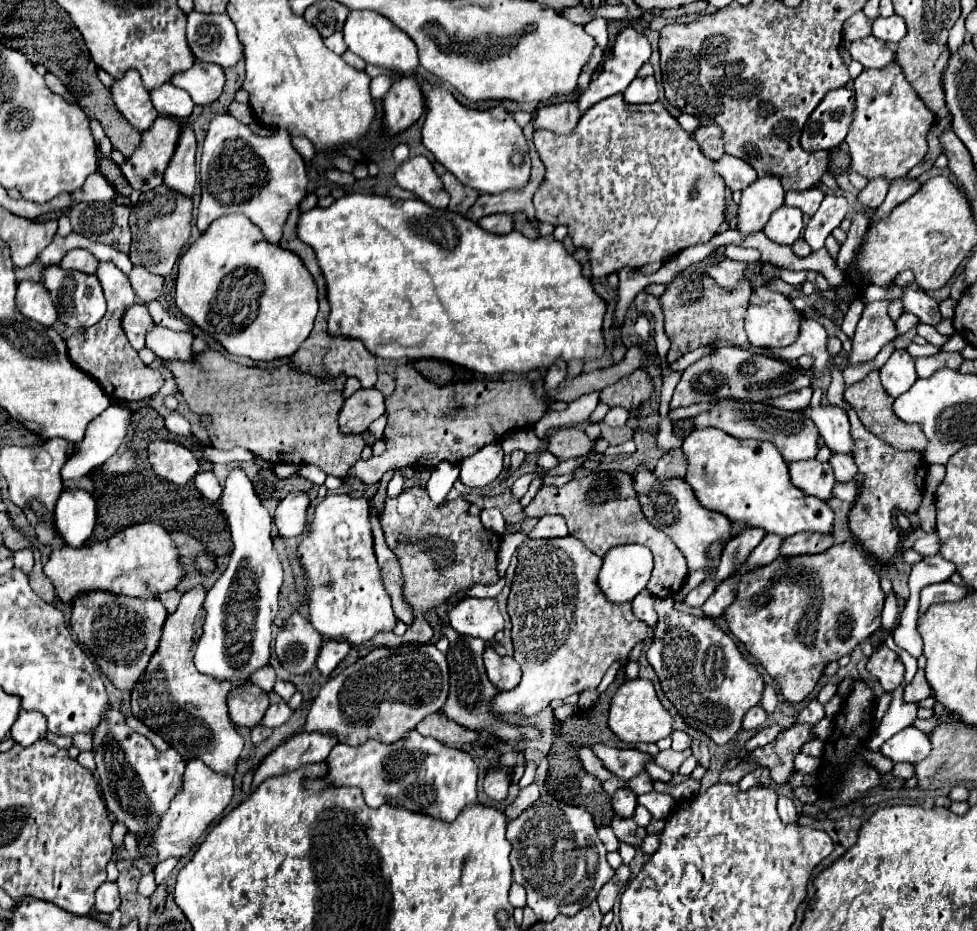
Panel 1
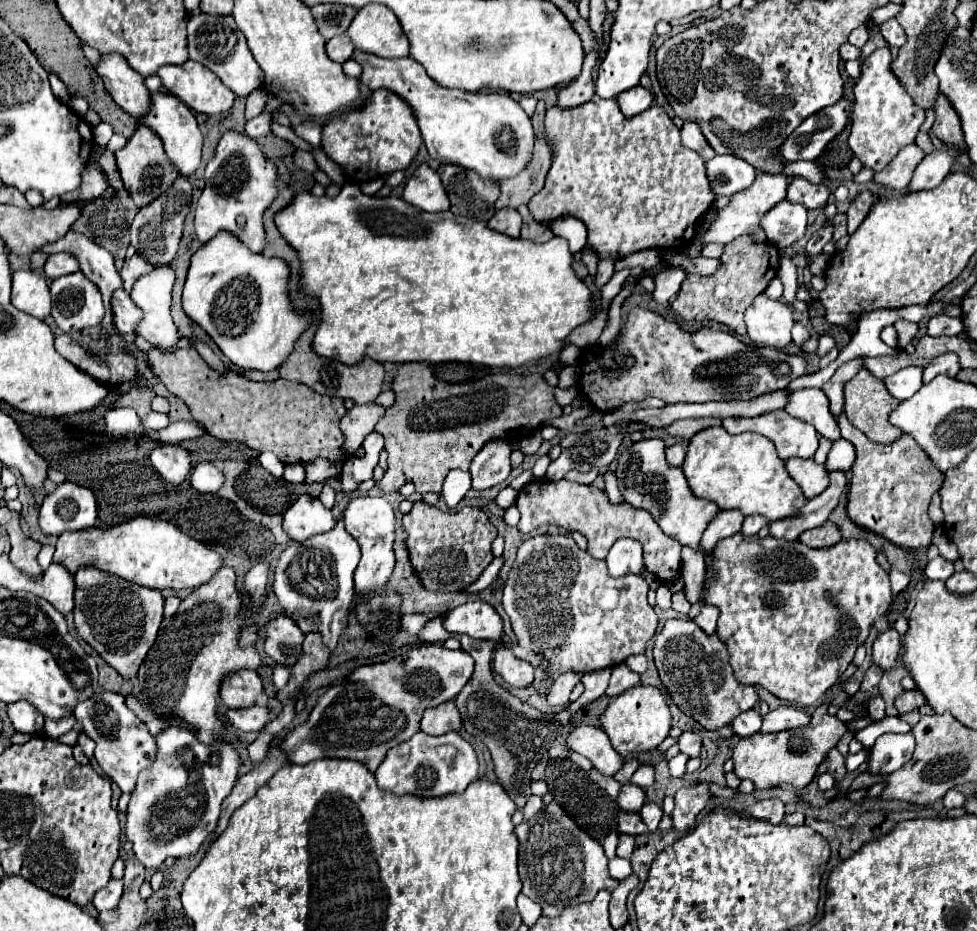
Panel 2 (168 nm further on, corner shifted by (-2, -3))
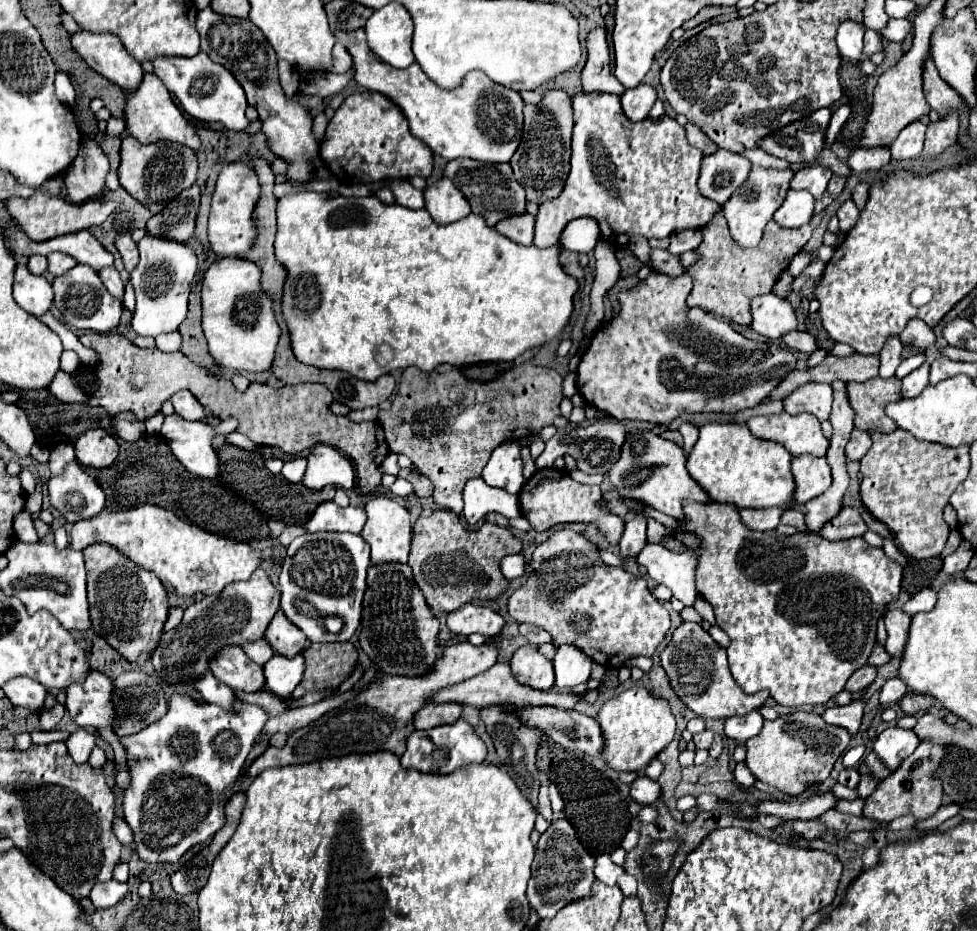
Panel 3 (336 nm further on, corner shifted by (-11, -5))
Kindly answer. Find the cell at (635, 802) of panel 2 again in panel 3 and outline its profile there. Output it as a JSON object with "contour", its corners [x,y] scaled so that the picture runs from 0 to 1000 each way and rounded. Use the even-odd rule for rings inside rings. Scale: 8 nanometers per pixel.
{"contour":[[[654,834],[646,842],[646,857],[654,864],[670,864],[675,859],[677,844],[672,838],[666,838],[662,834]]]}

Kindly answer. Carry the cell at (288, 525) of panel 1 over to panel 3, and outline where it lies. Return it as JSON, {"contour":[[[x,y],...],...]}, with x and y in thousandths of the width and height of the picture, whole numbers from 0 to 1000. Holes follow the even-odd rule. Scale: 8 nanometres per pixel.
{"contour":[[[331,539],[324,544],[322,552],[316,556],[312,569],[314,571],[359,571],[359,574],[369,574],[372,563],[376,559],[376,552],[367,544],[355,544],[347,546],[343,539]]]}

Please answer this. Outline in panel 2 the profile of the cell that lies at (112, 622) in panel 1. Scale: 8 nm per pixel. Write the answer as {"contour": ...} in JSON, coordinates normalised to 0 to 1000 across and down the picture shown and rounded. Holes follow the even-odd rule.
{"contour":[[[98,610],[78,614],[76,636],[76,670],[84,687],[88,687],[125,728],[137,728],[151,698],[160,690],[168,660],[168,640],[164,634],[129,627],[121,619],[108,619]]]}

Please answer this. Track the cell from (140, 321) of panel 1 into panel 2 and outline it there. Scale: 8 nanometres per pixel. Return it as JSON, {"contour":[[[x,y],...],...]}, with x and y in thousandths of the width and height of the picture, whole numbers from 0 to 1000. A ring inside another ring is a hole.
{"contour":[[[127,311],[117,314],[115,331],[117,331],[117,350],[121,352],[121,357],[123,359],[135,359],[135,357],[139,357],[139,350],[145,344],[147,337],[135,324],[135,320]]]}

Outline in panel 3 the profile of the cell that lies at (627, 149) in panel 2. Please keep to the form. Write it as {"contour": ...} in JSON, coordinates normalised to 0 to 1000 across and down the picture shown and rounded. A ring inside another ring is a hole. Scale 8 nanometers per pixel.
{"contour":[[[617,99],[589,101],[586,122],[584,185],[576,208],[552,221],[548,264],[568,264],[574,256],[574,236],[589,232],[605,232],[619,258],[640,264],[646,253],[683,256],[695,245],[715,247],[736,226],[732,217],[715,208],[713,191],[720,165],[705,157],[701,137],[689,127],[646,131],[636,118],[634,103]]]}

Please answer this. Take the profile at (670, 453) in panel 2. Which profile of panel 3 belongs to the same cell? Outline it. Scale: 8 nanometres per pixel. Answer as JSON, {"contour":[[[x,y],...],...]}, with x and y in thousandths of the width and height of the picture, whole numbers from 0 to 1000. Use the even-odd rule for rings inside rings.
{"contour":[[[699,453],[699,455],[695,458],[695,464],[697,464],[699,473],[701,473],[699,483],[701,483],[701,488],[705,488],[705,485],[709,483],[713,470],[715,470],[715,460],[713,460],[711,455],[707,455],[707,453]]]}

